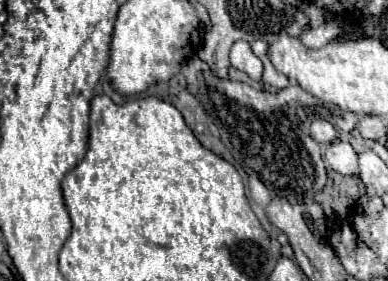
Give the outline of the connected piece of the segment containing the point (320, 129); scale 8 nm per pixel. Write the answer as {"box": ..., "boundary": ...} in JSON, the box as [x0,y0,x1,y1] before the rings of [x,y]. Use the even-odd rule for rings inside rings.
{"box":[309,121,337,143],"boundary":[[[313,121],[309,131],[311,131],[311,137],[317,143],[331,143],[337,137],[337,133],[335,133],[335,129],[333,129],[333,125],[329,121]]]}

